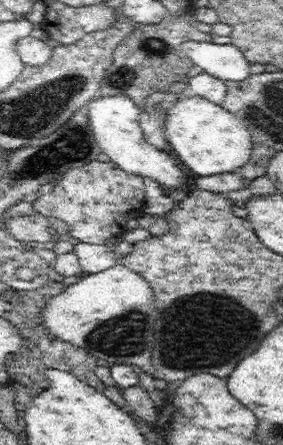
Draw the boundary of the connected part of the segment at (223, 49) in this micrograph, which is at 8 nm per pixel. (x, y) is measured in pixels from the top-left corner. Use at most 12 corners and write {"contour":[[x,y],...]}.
{"contour":[[188,41],[192,65],[242,82],[252,65],[233,44]]}

